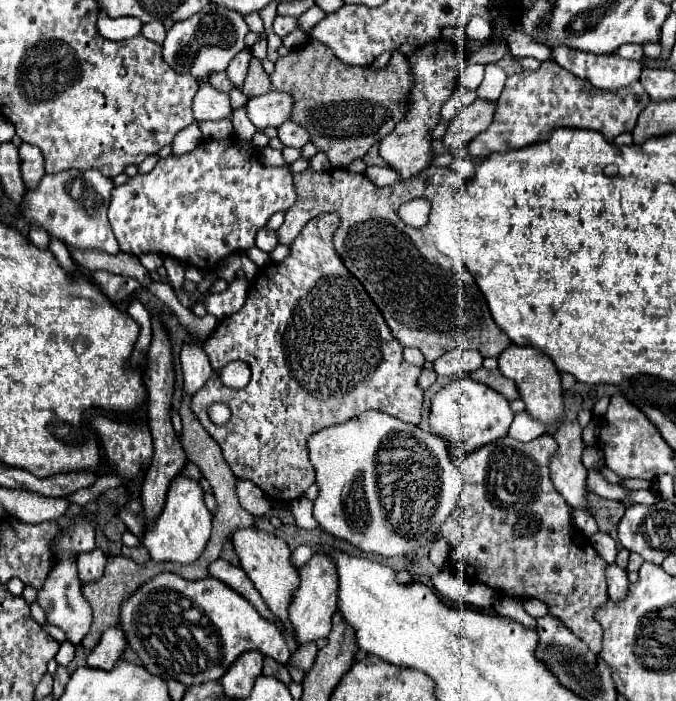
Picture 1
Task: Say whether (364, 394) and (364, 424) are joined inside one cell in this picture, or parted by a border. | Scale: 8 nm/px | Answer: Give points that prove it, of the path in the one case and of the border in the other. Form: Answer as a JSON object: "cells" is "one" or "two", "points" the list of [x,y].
{"cells":"two","points":[[311,436],[324,428],[347,422],[364,412],[372,410],[385,412],[408,424],[418,426]]}

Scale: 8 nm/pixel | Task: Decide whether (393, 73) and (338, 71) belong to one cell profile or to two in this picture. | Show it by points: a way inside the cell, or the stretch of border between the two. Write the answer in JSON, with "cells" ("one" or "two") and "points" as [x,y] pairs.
{"cells":"one","points":[[368,95]]}

